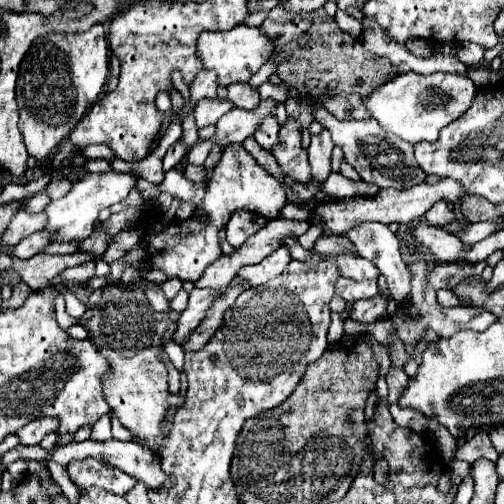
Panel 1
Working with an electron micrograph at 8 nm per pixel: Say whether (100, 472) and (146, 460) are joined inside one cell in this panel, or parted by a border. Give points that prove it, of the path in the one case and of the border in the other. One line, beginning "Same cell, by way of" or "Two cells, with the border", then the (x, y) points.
Two cells, with the border (66, 468), (70, 463), (94, 458), (103, 460), (109, 466), (117, 467), (120, 471), (137, 479), (139, 482)

